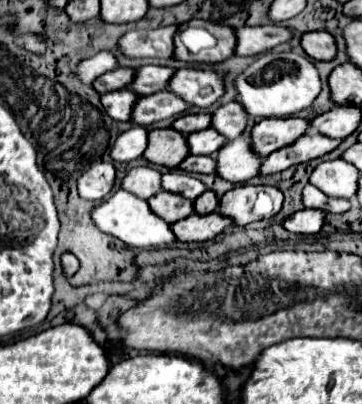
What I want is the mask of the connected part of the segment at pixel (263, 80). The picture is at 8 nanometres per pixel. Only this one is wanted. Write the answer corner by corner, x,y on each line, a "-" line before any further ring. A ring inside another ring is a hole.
265,53
255,63
251,63
245,73
235,79
237,99
245,105
251,117
289,117
313,105
317,95
321,93
321,79
317,67
297,53

